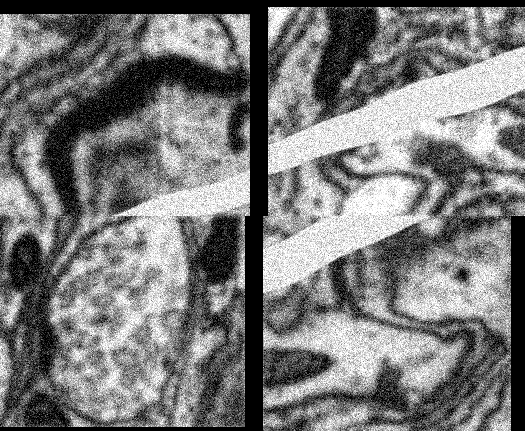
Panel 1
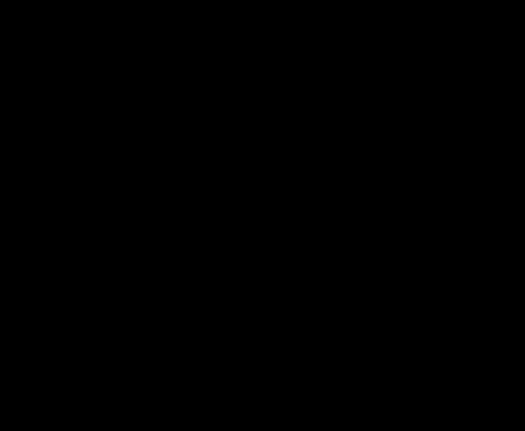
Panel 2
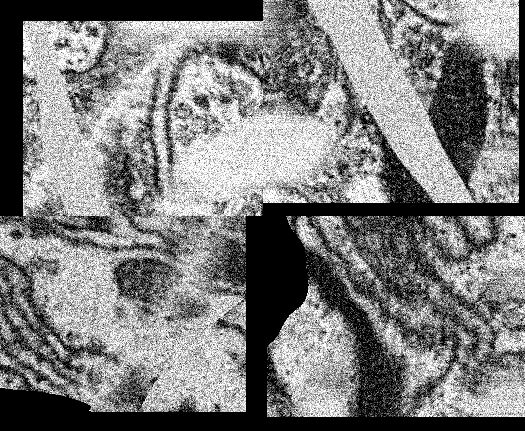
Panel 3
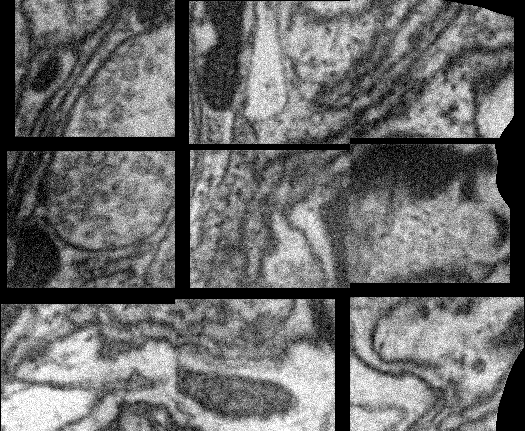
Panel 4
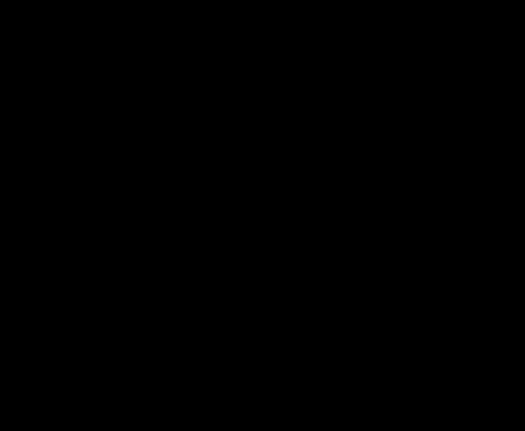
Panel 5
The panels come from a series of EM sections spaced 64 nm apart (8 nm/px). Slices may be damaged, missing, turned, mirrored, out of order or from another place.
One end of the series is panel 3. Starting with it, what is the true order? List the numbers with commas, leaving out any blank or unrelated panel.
3, 4, 1

